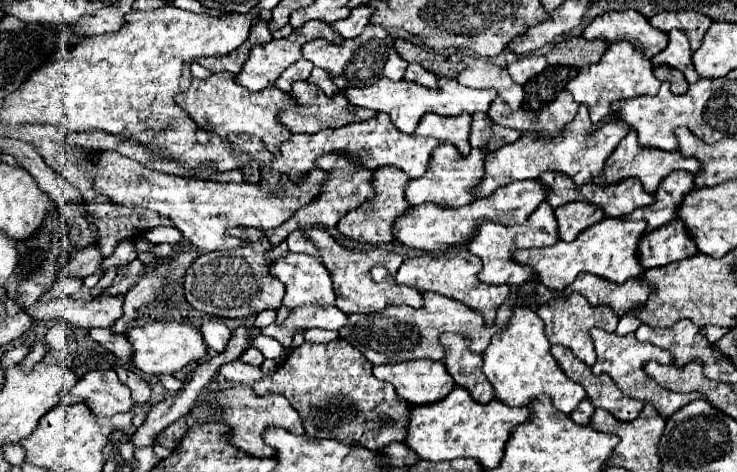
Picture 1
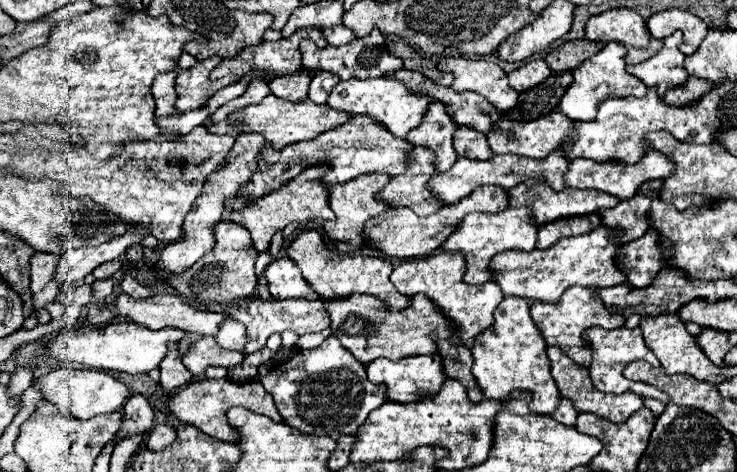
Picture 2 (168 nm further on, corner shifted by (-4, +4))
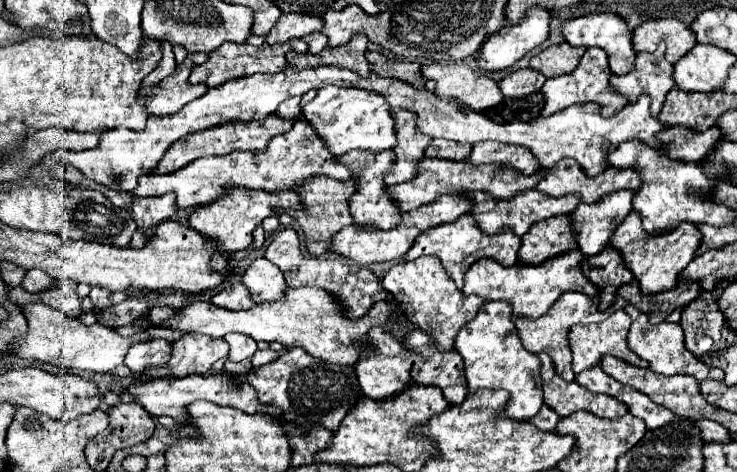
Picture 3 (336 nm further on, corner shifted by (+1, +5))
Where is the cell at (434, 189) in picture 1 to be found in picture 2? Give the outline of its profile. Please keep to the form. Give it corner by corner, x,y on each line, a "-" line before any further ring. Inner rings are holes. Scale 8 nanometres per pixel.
413,148
409,152
407,172
393,176
389,184
375,194
375,198
391,208
405,206
417,216
429,216
443,208
433,192
427,190
427,182
433,174
433,152
429,152
429,148

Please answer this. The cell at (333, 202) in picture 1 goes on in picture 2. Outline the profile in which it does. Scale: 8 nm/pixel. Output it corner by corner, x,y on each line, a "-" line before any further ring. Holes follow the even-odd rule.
313,166
307,168
305,172
301,172
297,178
293,178
291,182
287,182
285,186
281,186
279,190
273,190
271,194
265,194
261,198
257,198
253,204
247,204
245,210
239,212
231,212
229,220
235,224
241,224
243,228
249,230
253,246
257,248
257,252
263,252
269,248
271,236
285,228
291,222
299,222
299,224
307,224
313,218
321,218
321,220
333,220
333,212
327,204
329,192
327,192
327,184
321,184
321,176
325,174
325,166

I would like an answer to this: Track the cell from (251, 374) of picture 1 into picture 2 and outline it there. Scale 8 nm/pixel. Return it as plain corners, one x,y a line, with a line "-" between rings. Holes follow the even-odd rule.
201,336
195,344
189,346
183,354
183,364
193,376
201,376
207,366
237,366
245,356
241,352
221,350
213,336

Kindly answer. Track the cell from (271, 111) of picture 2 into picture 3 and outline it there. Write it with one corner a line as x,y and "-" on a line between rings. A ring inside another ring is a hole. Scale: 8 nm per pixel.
272,113
272,115
268,115
268,119
262,119
260,123
224,123
224,127
210,127
208,131
192,133
184,139
178,139
176,143
172,143
172,147
168,147
164,159
158,163
154,173
172,173
206,155
230,155
232,151
252,151
252,153
264,151
264,147
268,147
268,141
274,135
290,131
294,121
298,121
298,119
282,119
276,113

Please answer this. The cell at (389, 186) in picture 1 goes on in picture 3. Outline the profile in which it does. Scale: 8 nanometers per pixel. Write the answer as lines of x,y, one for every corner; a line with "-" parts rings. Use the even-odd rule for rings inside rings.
312,177
308,179
304,185
300,185
296,189
296,193
300,193
304,209
302,211
288,211
288,215
292,215
300,227
300,231
304,233
304,243
308,247
308,251
312,255
324,255
330,245
334,235
342,229
352,225
352,215
348,211
348,199
352,197
352,193
356,193
356,179
348,179
348,181
336,181
330,177

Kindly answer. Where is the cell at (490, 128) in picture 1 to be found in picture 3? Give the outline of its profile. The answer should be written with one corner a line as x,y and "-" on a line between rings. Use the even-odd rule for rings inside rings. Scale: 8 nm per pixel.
432,139
432,143
426,149
426,157
438,157
438,159
454,159
462,161
470,155
472,147
468,143
456,143
456,141
444,141
444,139

